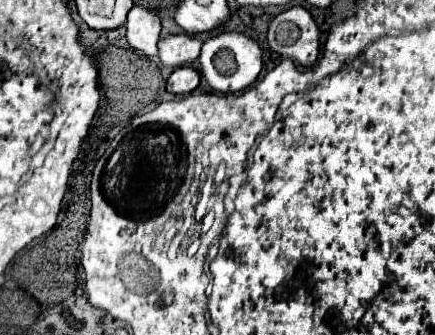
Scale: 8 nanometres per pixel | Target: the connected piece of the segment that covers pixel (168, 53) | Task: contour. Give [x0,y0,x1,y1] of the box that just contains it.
[159,35,201,67]

